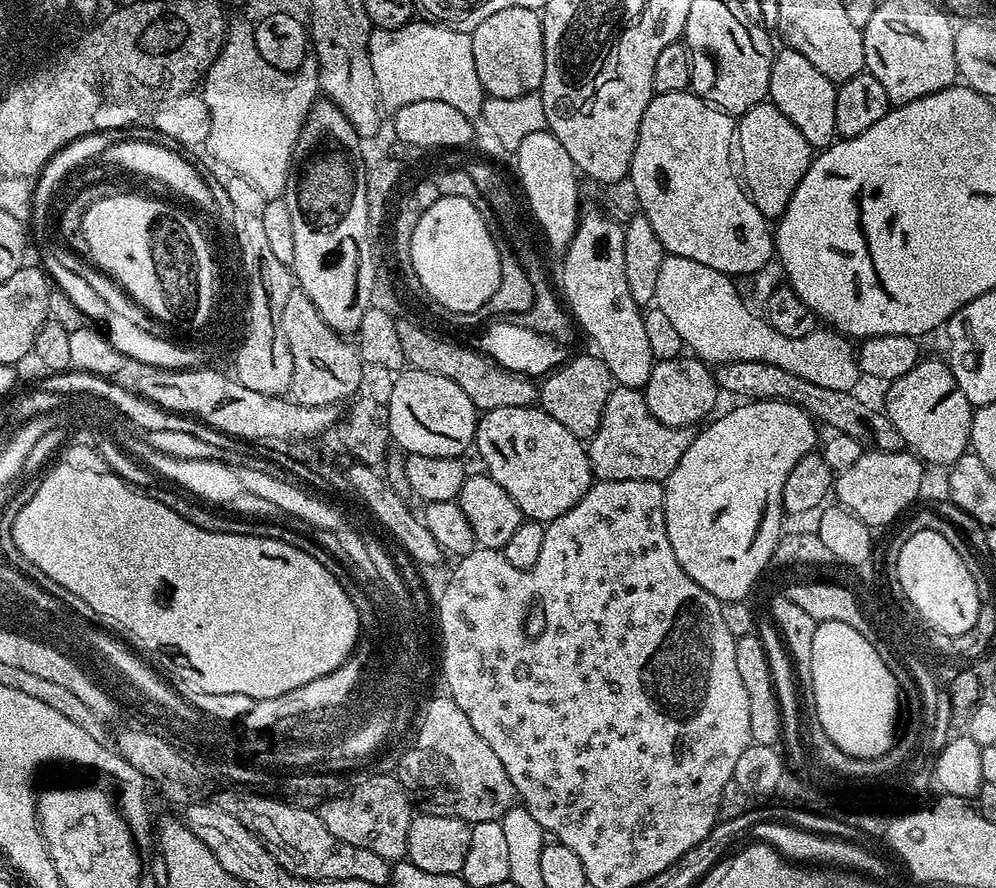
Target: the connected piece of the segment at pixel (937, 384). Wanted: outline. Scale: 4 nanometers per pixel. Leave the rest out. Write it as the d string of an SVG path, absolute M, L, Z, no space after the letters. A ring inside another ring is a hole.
M921 359L920 363L906 370L906 374L891 381L887 388L883 411L904 437L907 451L919 456L925 465L950 466L969 451L974 406L966 394L962 394L962 386L958 386L954 374L943 359Z

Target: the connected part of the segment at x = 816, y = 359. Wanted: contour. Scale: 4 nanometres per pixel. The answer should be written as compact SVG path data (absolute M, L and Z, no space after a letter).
M665 255L662 271L658 273L658 290L654 301L655 307L666 314L671 324L678 329L685 349L699 359L712 366L726 362L766 362L780 366L790 374L804 378L817 386L831 390L851 392L855 384L862 380L860 361L854 344L849 337L828 326L818 326L806 338L786 338L786 334L778 334L764 316L755 316L746 310L742 298L738 298L738 290L733 277L718 270L710 270L710 266L702 266L702 262L693 262L690 258Z

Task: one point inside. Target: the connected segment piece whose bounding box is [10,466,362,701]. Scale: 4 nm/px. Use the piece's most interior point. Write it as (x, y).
(228, 613)

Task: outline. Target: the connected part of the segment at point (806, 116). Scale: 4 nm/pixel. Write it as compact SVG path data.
M787 46L781 47L775 53L770 70L770 86L767 99L770 103L782 110L794 126L798 126L802 138L810 142L813 150L823 150L831 146L837 139L834 126L834 102L836 101L837 85L818 66L814 66L808 59L802 58L794 49Z

